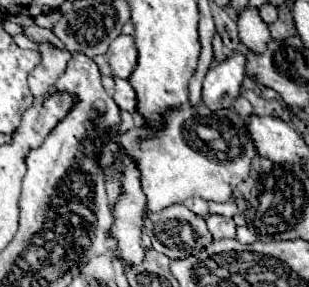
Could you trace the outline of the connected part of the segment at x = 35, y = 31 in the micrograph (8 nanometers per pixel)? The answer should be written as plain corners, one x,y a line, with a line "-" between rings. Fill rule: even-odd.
31,25
31,27
25,27
23,33
25,33
29,39
37,41
37,43
51,43
51,45
55,45
57,49
65,49
65,45
55,37
55,33
53,33
51,29
43,29
43,27
39,27
39,25

